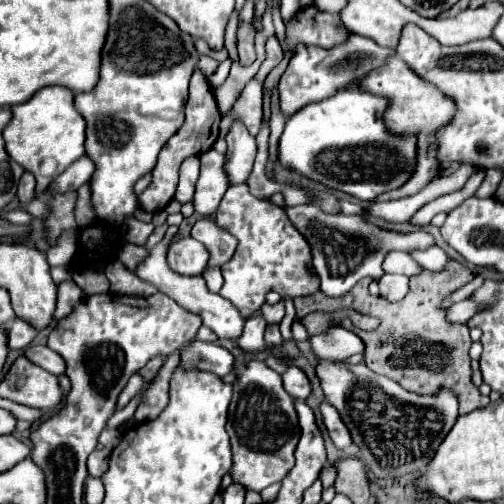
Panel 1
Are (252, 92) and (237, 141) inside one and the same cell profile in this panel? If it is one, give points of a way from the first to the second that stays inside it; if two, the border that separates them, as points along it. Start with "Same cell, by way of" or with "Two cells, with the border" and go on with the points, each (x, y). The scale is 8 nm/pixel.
Two cells, with the border (225, 138), (228, 135), (229, 131), (231, 130), (234, 121), (241, 121), (245, 128), (247, 128), (248, 132), (252, 134), (252, 136), (256, 137)

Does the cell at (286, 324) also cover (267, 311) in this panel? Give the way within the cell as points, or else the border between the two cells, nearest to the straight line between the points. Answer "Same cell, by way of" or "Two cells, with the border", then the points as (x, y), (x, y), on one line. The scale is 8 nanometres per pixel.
Two cells, with the border (279, 325), (280, 322), (282, 322), (282, 318), (284, 318), (285, 316), (285, 304), (283, 300)

